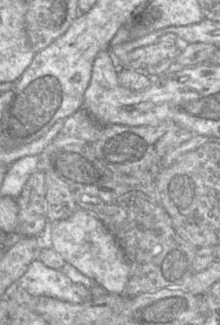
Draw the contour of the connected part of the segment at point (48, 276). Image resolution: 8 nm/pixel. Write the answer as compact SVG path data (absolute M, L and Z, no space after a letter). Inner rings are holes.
M41 260L32 262L17 283L34 296L51 297L73 304L86 301L76 293L75 283L69 277L60 269L46 266Z

